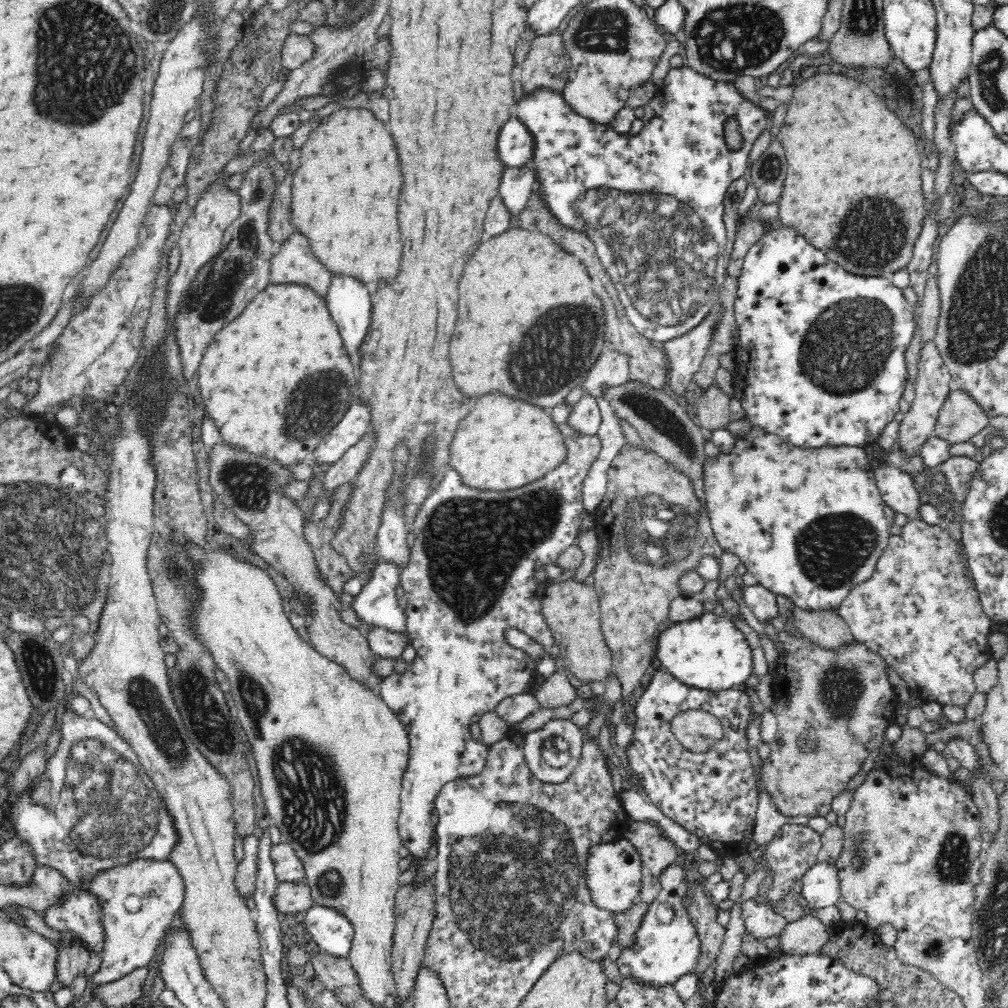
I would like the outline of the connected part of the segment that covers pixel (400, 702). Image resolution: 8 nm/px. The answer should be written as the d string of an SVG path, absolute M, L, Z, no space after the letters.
M580 435L566 437L563 441L565 446L564 460L561 461L560 464L557 464L554 470L550 470L546 476L542 476L540 480L536 480L536 482L532 482L532 484L528 484L528 486L524 486L524 488L518 488L518 490L482 492L481 490L474 490L474 488L464 488L464 484L460 484L461 480L459 476L456 476L456 472L451 468L446 469L439 478L439 481L435 483L431 493L425 498L415 518L413 525L415 539L410 544L408 564L406 564L406 568L403 568L401 571L401 585L407 596L405 613L406 626L409 632L408 635L417 651L412 662L408 664L404 672L400 672L400 674L398 674L398 672L393 672L390 676L380 679L377 687L384 701L388 703L388 706L395 709L402 717L404 723L407 724L408 737L410 737L410 750L408 754L409 764L403 777L400 812L397 818L397 824L402 846L412 854L412 858L410 858L410 860L412 860L411 864L418 866L418 868L416 868L418 872L416 872L416 876L414 876L412 882L416 887L423 887L424 884L428 883L428 880L432 881L435 877L434 868L432 868L432 860L428 860L428 854L430 854L430 848L434 846L434 840L436 840L436 825L435 821L432 819L436 816L436 800L442 788L448 782L456 780L456 778L476 776L477 773L482 772L486 764L485 760L488 746L484 746L472 737L470 733L472 716L494 711L496 705L507 696L528 692L528 689L524 688L524 686L526 686L530 676L536 674L535 664L531 656L519 648L510 646L503 637L504 629L506 627L516 627L528 633L528 636L538 640L538 643L544 645L544 649L550 653L552 659L556 660L556 658L559 658L560 647L556 639L554 639L554 635L552 634L550 626L548 626L547 620L544 619L542 607L540 606L540 599L545 594L545 588L538 586L538 584L534 582L533 573L536 572L538 568L542 570L546 565L555 565L558 555L565 548L576 544L578 541L582 514L587 512L583 508L583 480L586 478L589 464L599 453L599 448L601 446L598 436Z

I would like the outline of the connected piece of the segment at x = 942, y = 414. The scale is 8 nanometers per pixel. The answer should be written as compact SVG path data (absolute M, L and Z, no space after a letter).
M952 385L938 411L935 435L946 438L952 445L968 442L989 423L988 413L975 396Z

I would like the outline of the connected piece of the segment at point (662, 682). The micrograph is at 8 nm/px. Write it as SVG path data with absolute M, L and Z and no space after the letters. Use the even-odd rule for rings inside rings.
M659 667L635 711L638 724L633 728L626 756L651 804L715 852L742 846L752 834L759 804L756 774L748 753L748 726L754 719L752 702L743 687L706 690L684 684ZM691 708L704 709L722 721L723 737L706 752L686 748L672 732L674 715Z

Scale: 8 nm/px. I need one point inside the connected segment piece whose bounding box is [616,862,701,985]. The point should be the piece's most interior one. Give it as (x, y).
(667, 946)

